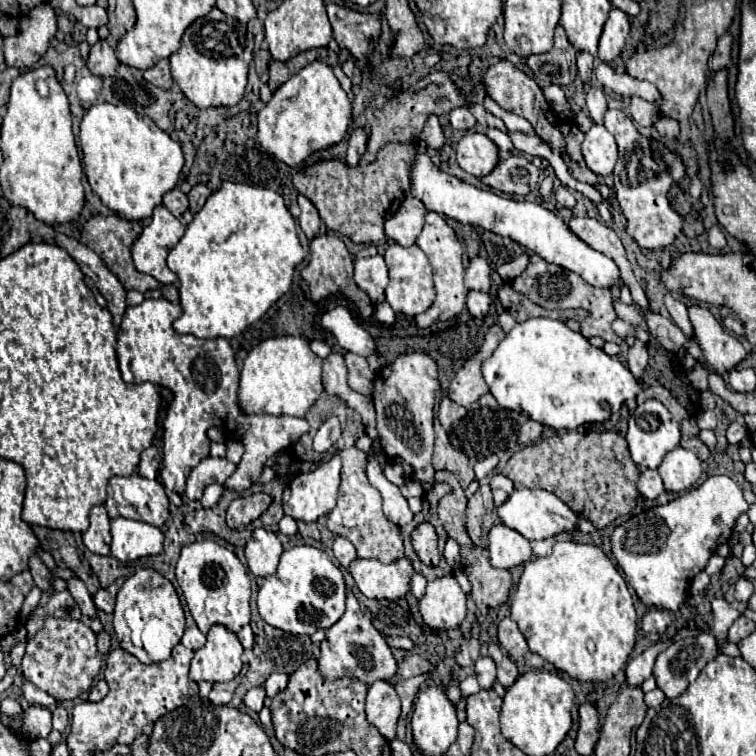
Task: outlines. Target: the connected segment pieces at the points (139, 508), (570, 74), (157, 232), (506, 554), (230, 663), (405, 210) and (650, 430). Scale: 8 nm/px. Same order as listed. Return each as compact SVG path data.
M138 474L114 476L104 502L110 518L122 516L152 526L162 526L169 519L169 504L164 486L158 480L146 480Z
M556 26L552 50L538 54L538 56L528 56L528 66L534 72L534 76L546 84L566 86L566 84L574 82L576 50L568 42L562 26Z
M156 206L150 222L132 246L136 270L154 276L160 284L174 284L178 276L166 266L166 256L168 246L176 246L184 230L186 228L164 206Z
M496 524L490 530L488 540L490 540L490 546L488 546L490 564L494 568L510 570L514 566L528 562L532 556L530 542L522 534L518 534L516 530L512 530L504 524Z
M216 624L208 632L206 644L196 650L190 662L190 678L194 682L230 682L242 670L242 644L224 626Z
M408 196L400 210L386 222L386 236L402 246L412 246L424 226L426 208L418 198Z
M646 400L644 404L640 404L634 414L628 420L628 448L632 454L632 460L642 466L642 468L658 468L662 458L678 446L680 442L680 430L678 424L672 420L670 412L666 410L666 406L658 400Z

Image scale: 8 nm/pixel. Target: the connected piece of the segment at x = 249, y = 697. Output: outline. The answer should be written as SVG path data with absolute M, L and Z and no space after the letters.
M258 686L258 688L252 688L252 690L248 690L248 694L244 696L244 704L250 708L250 710L254 710L254 712L260 712L262 710L262 702L264 702L264 698L266 698L266 694L264 694L264 688L262 686Z

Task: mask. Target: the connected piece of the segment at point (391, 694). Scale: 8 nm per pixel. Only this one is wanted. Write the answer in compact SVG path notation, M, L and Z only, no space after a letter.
M374 682L366 696L366 718L386 740L394 740L400 716L400 698L390 682Z

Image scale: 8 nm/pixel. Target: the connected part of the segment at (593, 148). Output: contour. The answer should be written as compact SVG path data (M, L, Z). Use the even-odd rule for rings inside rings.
M594 124L582 142L582 156L586 160L586 166L594 174L608 176L612 174L612 168L618 158L616 140L604 126Z

